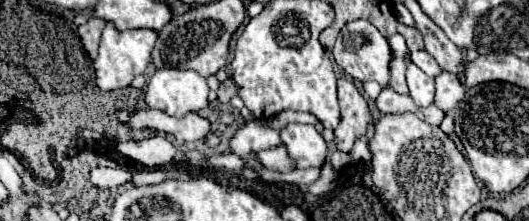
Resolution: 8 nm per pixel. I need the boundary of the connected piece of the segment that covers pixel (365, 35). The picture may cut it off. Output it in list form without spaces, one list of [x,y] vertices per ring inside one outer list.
[[[357,19],[357,21],[347,23],[339,31],[339,35],[337,35],[337,43],[333,47],[333,57],[335,57],[335,63],[347,75],[351,75],[353,79],[359,79],[359,81],[373,79],[381,87],[387,87],[389,85],[389,77],[391,77],[391,69],[389,69],[389,63],[391,63],[391,47],[389,47],[389,41],[379,33],[379,29],[375,25],[371,25],[369,21]]]

